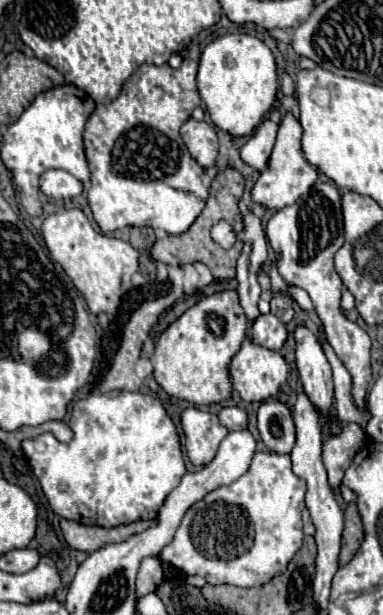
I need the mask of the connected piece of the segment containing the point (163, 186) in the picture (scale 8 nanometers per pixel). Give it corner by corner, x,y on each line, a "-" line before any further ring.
183,59
181,69
143,65
123,85
119,97
107,105
97,105
85,127
85,155
91,169
91,189
87,201
95,223
103,233
113,233
123,227
153,227
165,233
185,233
199,217
207,201
203,185
203,167
191,157
179,135
179,127
191,117
191,111
201,105
197,91
197,63

